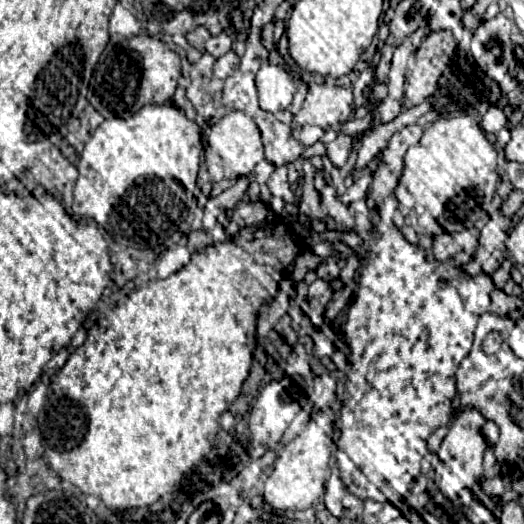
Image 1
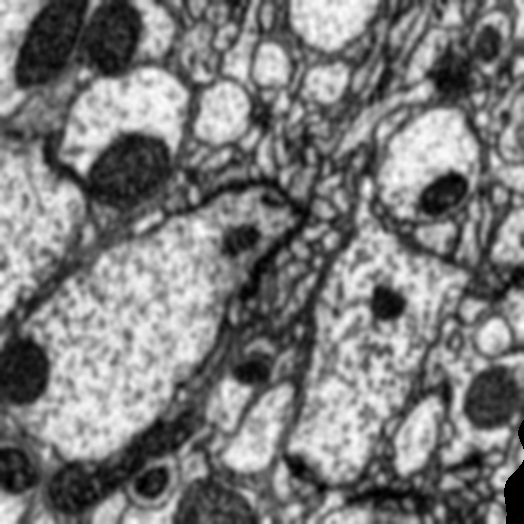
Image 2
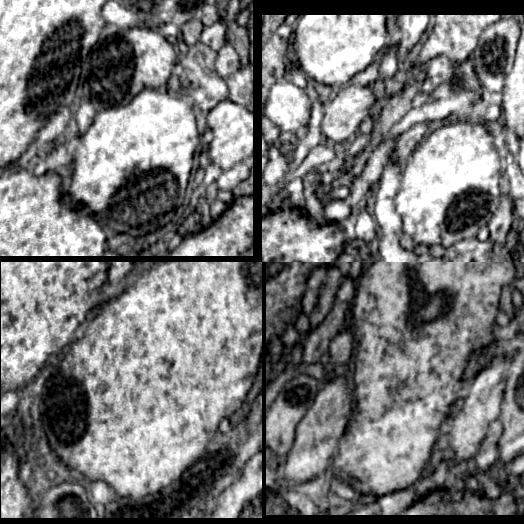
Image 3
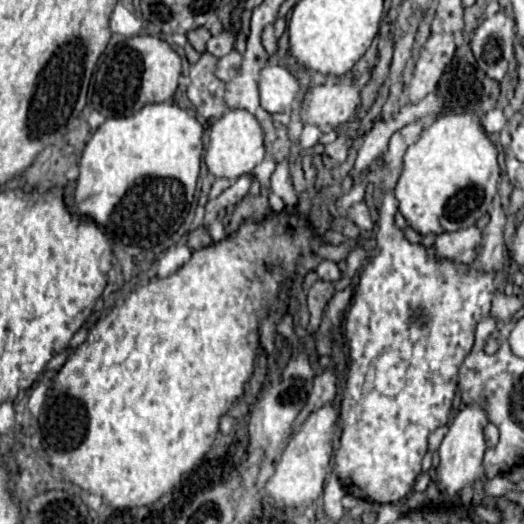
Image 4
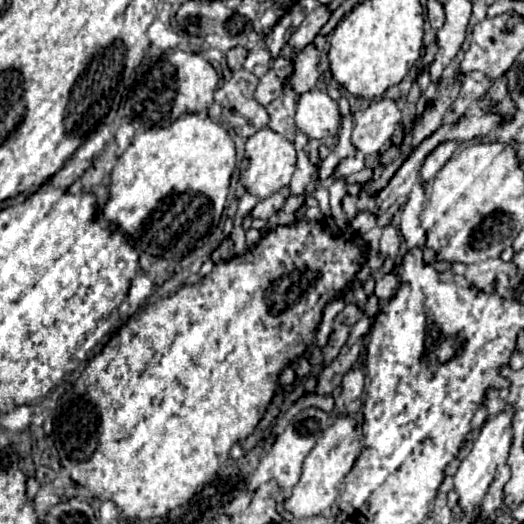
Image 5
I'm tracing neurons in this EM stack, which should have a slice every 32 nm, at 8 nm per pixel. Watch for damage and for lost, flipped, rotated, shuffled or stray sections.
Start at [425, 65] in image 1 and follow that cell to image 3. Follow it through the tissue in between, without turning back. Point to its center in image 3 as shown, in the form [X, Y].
[440, 70]

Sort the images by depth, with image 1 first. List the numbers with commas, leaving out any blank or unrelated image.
1, 4, 2, 5, 3

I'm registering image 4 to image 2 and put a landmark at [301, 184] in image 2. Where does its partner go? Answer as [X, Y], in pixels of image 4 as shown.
[322, 206]

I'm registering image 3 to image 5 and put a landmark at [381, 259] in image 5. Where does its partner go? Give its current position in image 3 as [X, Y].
[358, 246]

